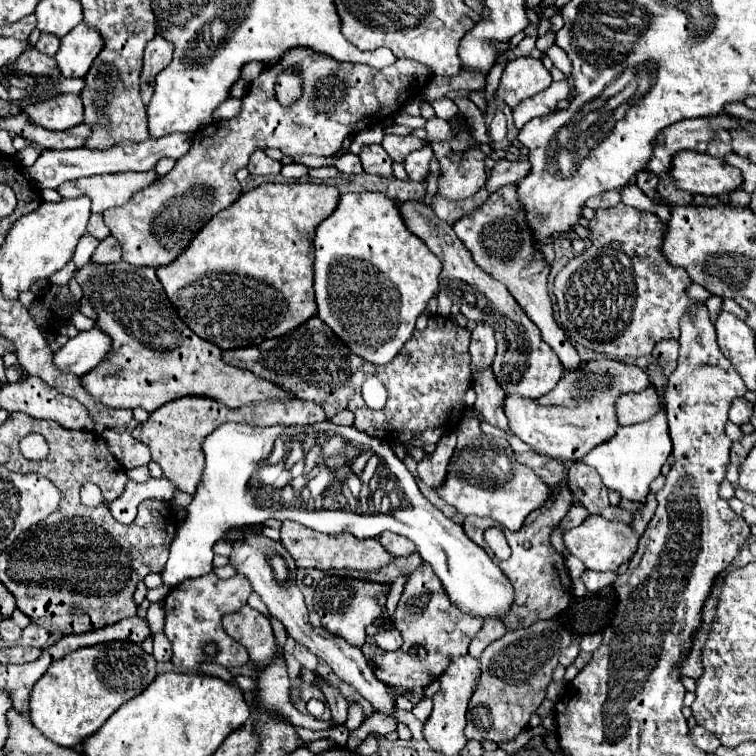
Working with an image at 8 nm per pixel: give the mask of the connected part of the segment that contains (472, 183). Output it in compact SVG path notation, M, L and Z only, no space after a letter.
M478 148L466 150L460 166L442 158L442 178L438 182L438 194L450 200L464 200L476 194L486 184L484 158L486 154Z

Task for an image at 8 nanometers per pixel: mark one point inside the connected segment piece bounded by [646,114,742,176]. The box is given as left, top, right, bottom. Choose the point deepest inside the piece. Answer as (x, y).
(691, 134)

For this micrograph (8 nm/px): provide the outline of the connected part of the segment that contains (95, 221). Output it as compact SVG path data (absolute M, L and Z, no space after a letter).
M92 214L92 216L90 216L88 232L90 232L94 238L98 238L98 240L104 240L106 236L110 236L110 230L108 230L108 226L104 224L102 214Z

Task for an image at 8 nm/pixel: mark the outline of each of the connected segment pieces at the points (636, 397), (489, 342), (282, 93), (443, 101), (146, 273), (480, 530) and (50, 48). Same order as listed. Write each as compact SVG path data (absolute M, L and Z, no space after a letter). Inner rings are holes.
M654 386L646 388L644 392L624 394L616 402L618 420L622 426L646 422L646 420L654 418L660 412L660 408L662 408L662 396Z
M478 322L472 332L470 342L470 356L472 356L472 376L484 368L484 364L492 364L496 354L496 340L494 330L488 322Z
M298 66L282 70L278 74L278 80L276 80L276 98L278 98L278 102L284 108L288 108L294 102L298 102L300 96L302 96L302 78L300 78Z
M440 98L436 102L432 102L434 110L436 110L436 116L438 118L444 118L444 120L450 120L454 114L454 102L450 98Z
M124 260L116 264L88 262L74 272L82 294L96 312L96 328L110 336L112 348L106 358L80 378L82 388L108 408L142 408L154 412L170 400L182 396L208 396L228 408L254 404L270 398L290 398L280 394L276 384L256 380L250 372L222 360L222 350L200 340L176 314L154 268L140 268Z
M468 516L466 520L464 520L464 524L462 524L462 528L464 528L464 532L470 536L470 540L472 542L476 542L478 546L482 546L492 558L494 558L494 554L490 552L490 548L488 548L488 544L484 542L484 530L486 528L490 528L490 526L500 526L500 524L496 524L494 520L484 520L484 518L478 518L478 516Z
M42 34L34 48L36 48L38 52L46 54L46 56L54 56L56 50L58 50L58 46L60 46L60 38L56 38L56 36L48 36L48 34Z

